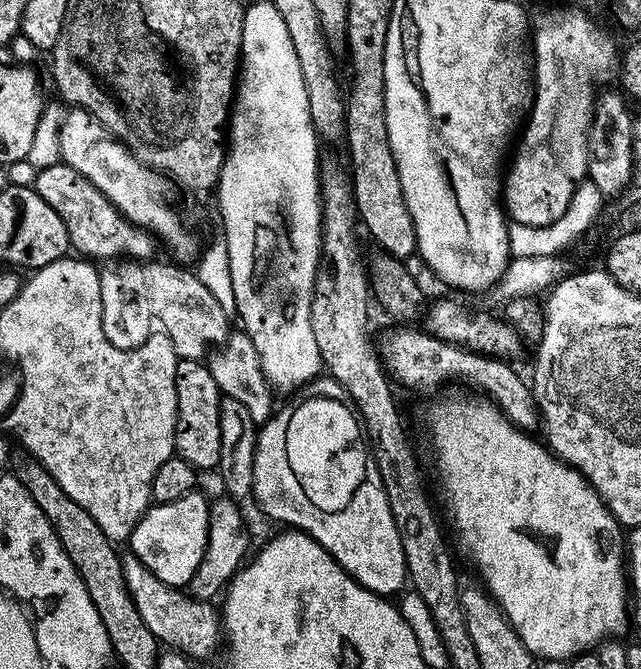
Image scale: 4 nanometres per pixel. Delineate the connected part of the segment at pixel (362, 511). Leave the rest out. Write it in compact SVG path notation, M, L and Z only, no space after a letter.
M352 480L352 492L344 492L348 508L340 508L340 516L324 516L324 512L316 512L309 497L306 500L276 500L276 504L268 504L266 518L284 522L283 525L314 537L360 585L386 598L397 595L405 587L407 568L401 532L394 522L389 496L384 498L384 508L380 508L380 500L376 500L383 490L384 484L368 488L368 480Z

